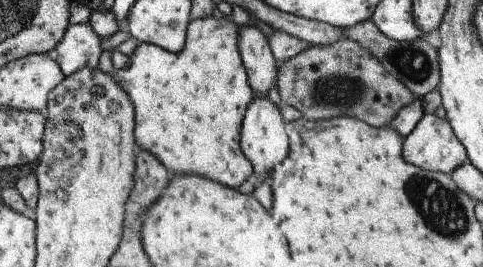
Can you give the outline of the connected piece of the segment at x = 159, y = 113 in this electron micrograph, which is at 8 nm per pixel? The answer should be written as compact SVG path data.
M204 16L202 19L190 20L184 47L178 53L162 49L156 44L141 42L134 53L129 55L128 64L112 73L112 77L120 83L120 87L124 87L128 91L128 95L135 104L135 139L137 143L140 143L140 147L148 147L148 151L152 151L172 171L182 171L182 174L204 175L204 177L210 177L211 180L216 180L218 183L224 183L224 185L234 188L242 185L248 178L253 177L252 164L247 157L244 157L241 150L241 127L246 110L253 101L254 95L239 52L239 27L232 21L231 17L225 16L222 16L220 20L214 16Z

